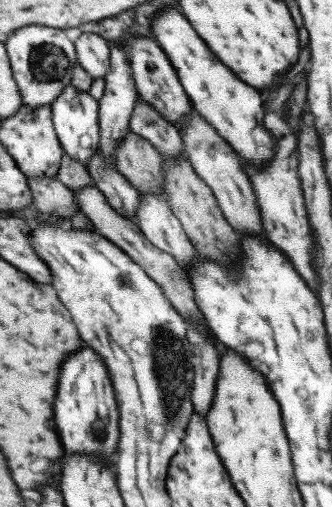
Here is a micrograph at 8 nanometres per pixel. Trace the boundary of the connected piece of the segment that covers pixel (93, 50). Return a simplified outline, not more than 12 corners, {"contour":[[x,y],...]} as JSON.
{"contour":[[84,32],[75,41],[77,60],[93,79],[111,68],[109,41]]}

